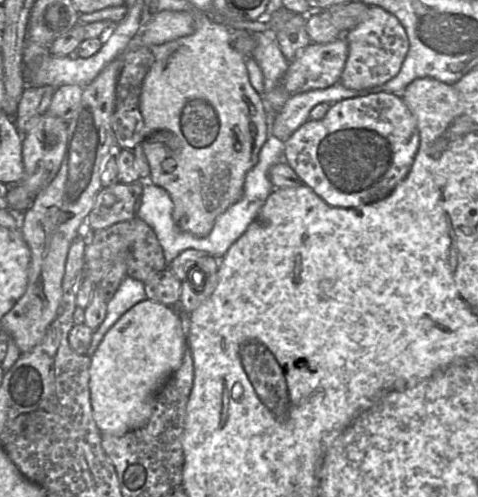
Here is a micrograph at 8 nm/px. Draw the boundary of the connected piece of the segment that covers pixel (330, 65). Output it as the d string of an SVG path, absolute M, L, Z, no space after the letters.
M342 36L325 44L311 43L289 62L281 88L290 96L316 89L326 89L339 82L348 56L348 43Z

